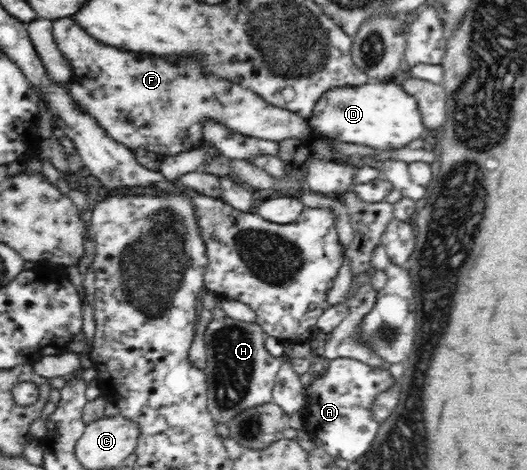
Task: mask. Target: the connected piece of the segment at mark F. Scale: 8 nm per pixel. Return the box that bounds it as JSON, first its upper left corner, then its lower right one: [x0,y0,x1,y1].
[53,18,313,157]

